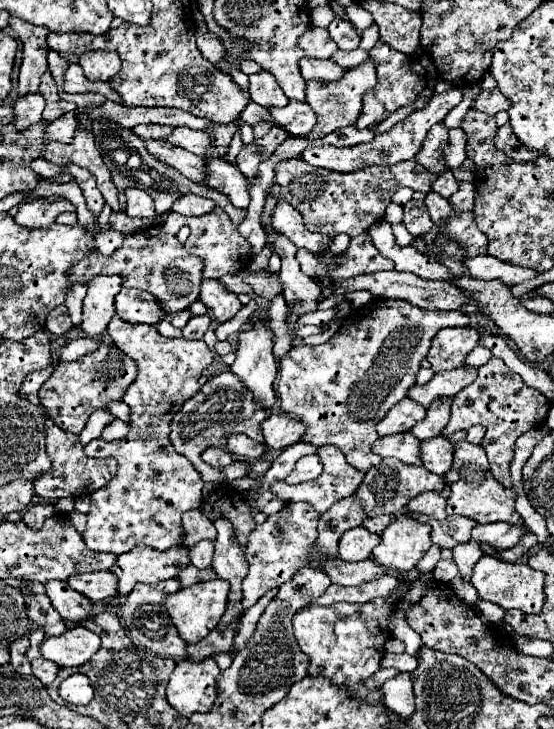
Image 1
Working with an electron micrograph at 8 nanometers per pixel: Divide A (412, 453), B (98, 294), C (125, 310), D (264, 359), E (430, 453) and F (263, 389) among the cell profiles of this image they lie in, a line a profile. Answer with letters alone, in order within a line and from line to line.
A
B
C
D F
E

